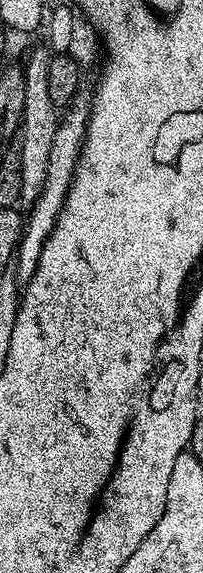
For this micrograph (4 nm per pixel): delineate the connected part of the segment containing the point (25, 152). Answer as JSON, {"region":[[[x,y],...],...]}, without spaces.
{"region":[[[47,49],[34,50],[28,61],[24,63],[25,93],[24,115],[22,116],[23,148],[22,148],[22,183],[20,187],[20,203],[29,207],[34,205],[43,190],[44,180],[48,175],[49,156],[52,153],[56,127],[60,120],[58,107],[52,103],[48,92],[48,67],[51,52]]]}

